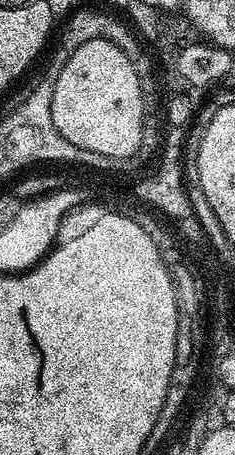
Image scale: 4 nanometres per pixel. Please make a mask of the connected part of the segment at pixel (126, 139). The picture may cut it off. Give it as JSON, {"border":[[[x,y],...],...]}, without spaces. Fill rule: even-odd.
{"border":[[[90,40],[73,53],[55,77],[53,126],[73,146],[113,157],[134,155],[143,143],[143,88],[135,64],[112,40]]]}

